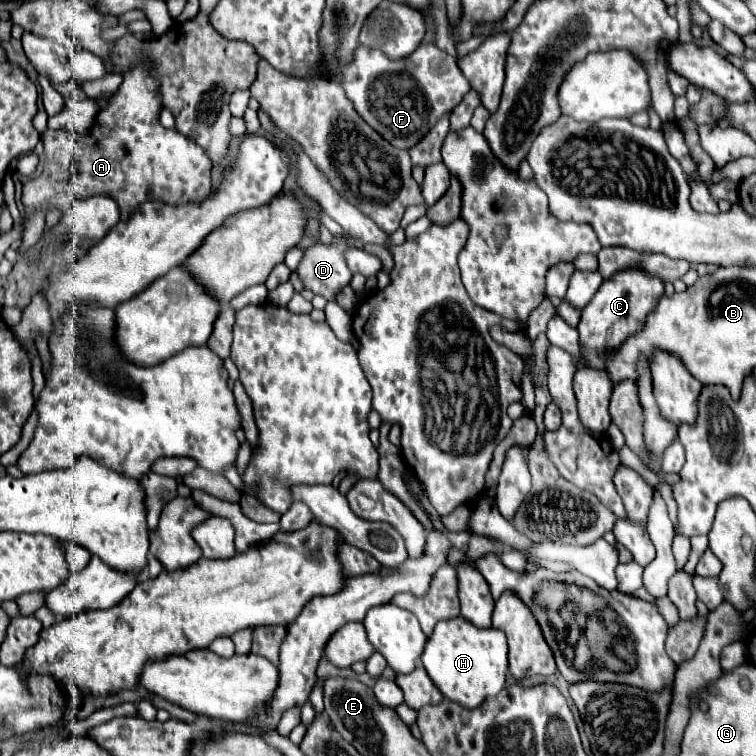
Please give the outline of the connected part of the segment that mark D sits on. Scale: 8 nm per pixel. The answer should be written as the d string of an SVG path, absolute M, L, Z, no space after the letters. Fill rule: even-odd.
M334 241L334 245L316 243L306 249L306 255L298 267L298 277L304 287L314 295L322 295L326 301L336 301L336 295L350 283L352 271L344 265L344 241Z

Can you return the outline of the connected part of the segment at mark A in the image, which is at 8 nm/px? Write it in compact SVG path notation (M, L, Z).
M144 57L138 65L128 69L128 75L124 75L118 93L114 93L108 107L96 115L94 125L86 137L76 137L66 129L46 129L42 133L46 157L56 159L58 163L68 157L70 165L78 169L78 175L66 183L58 183L56 177L36 177L28 181L22 195L22 203L28 215L22 219L22 223L28 221L30 213L38 205L46 209L58 207L68 211L76 199L84 199L96 193L108 193L116 197L122 219L128 219L130 213L144 201L182 205L188 201L202 201L212 191L212 161L208 159L206 151L188 137L160 125L160 83L152 79L150 65L152 61Z

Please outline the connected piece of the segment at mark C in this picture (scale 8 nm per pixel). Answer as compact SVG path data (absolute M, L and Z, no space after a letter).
M640 267L622 269L614 277L606 279L592 297L590 305L582 309L582 319L578 323L586 365L592 365L594 369L604 369L604 365L596 361L596 349L616 349L616 345L622 345L630 337L630 333L636 333L636 329L644 325L644 317L648 317L648 313L656 307L656 301L662 293L664 281L660 277L648 275Z

